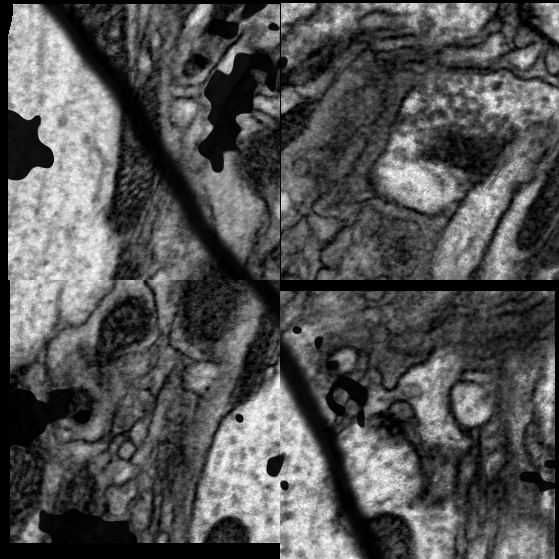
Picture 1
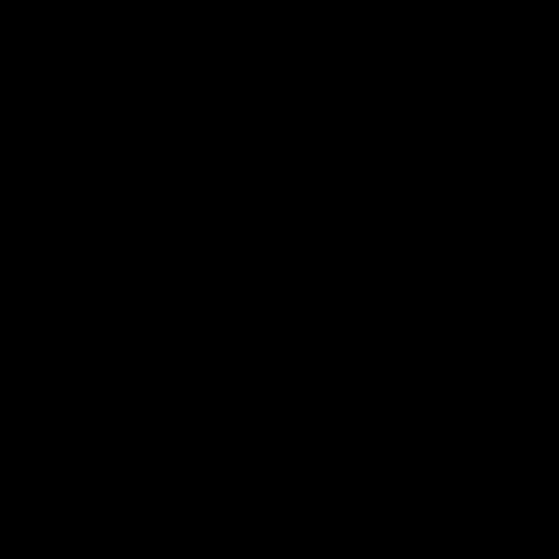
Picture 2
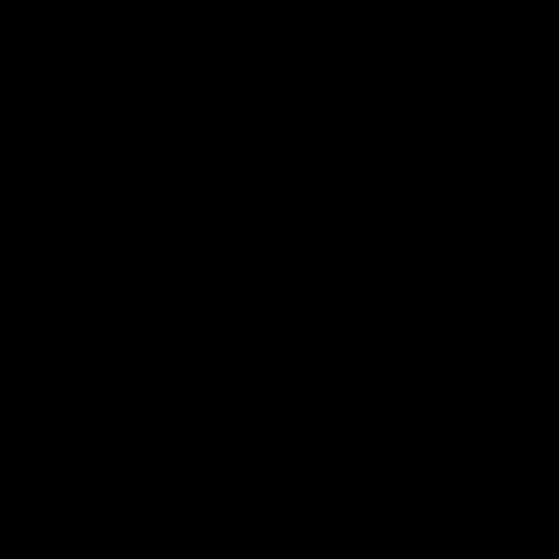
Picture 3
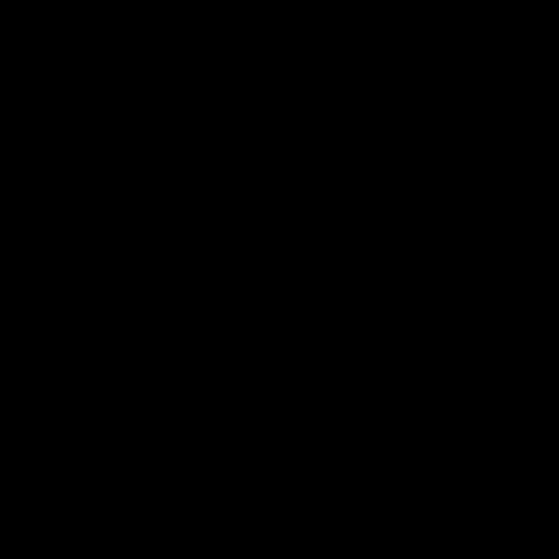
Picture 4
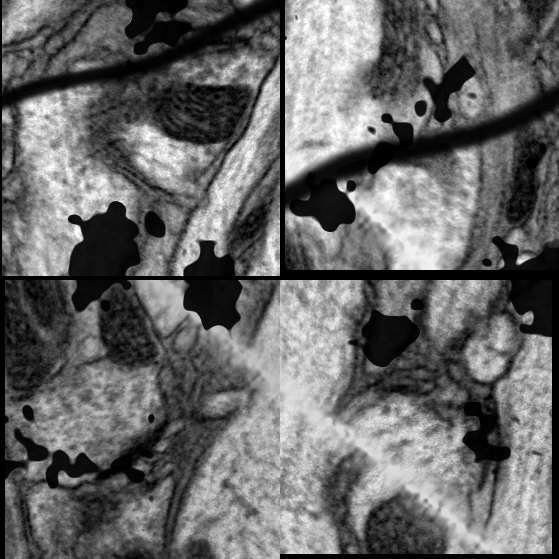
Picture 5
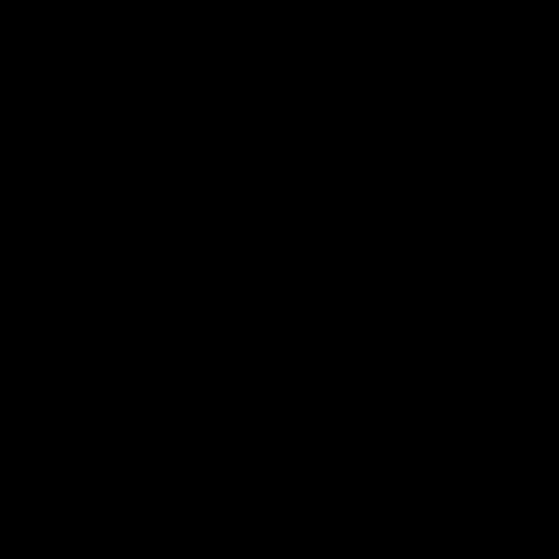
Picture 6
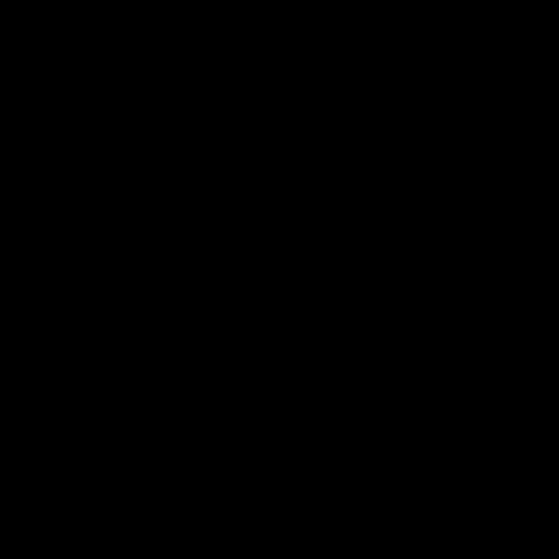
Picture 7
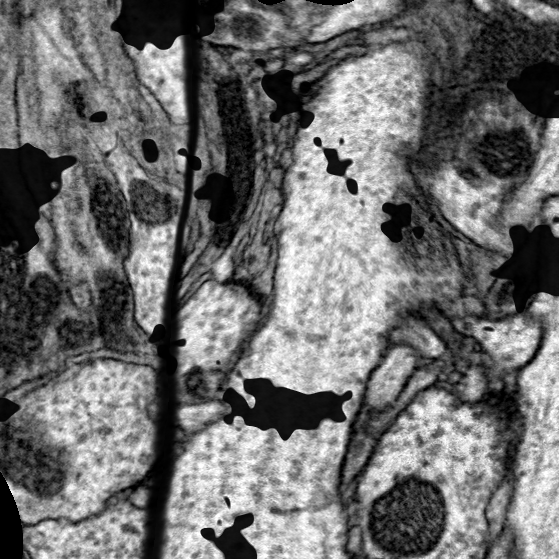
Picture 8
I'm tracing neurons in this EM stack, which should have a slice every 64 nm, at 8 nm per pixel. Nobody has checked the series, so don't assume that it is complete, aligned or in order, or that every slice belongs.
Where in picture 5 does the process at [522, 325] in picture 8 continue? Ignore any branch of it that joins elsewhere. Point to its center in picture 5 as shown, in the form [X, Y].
[487, 354]

